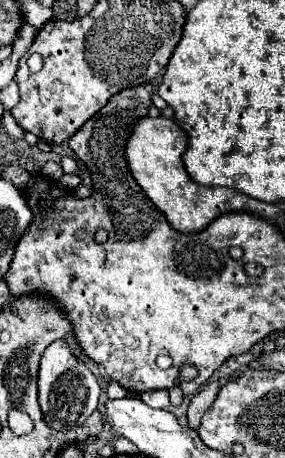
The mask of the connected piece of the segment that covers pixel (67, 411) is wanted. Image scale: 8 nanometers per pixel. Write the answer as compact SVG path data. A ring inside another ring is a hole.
M54 341L42 355L38 371L38 401L44 421L52 429L68 429L68 425L82 425L98 407L100 385L92 371L78 361L66 341Z

